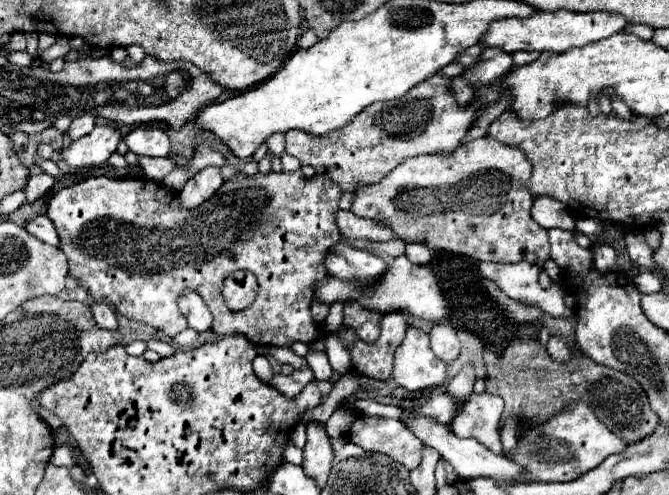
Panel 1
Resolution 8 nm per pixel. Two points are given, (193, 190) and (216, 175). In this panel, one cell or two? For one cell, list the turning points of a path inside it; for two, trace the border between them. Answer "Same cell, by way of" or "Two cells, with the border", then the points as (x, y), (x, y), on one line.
Same cell, by way of (204, 182)

